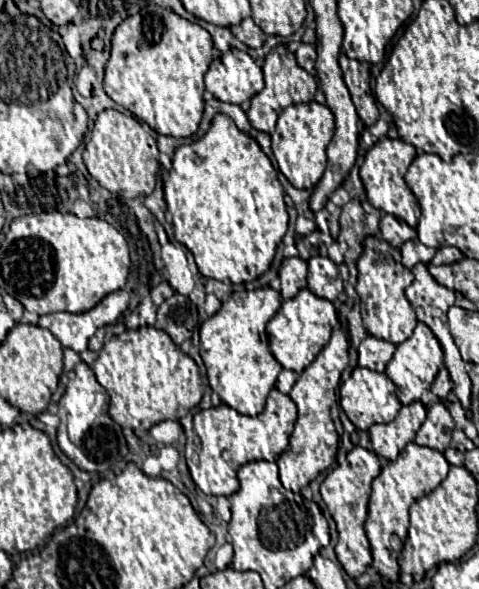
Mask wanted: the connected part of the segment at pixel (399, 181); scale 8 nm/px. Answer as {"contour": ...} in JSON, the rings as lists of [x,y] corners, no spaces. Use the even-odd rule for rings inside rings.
{"contour":[[[382,138],[368,150],[368,154],[364,158],[364,164],[360,168],[360,178],[364,182],[364,188],[366,188],[366,194],[368,194],[368,202],[374,208],[404,220],[412,228],[416,228],[416,224],[418,224],[420,206],[418,206],[418,200],[412,194],[412,190],[406,186],[404,174],[406,174],[406,170],[412,164],[414,158],[416,158],[416,148],[412,144],[406,144],[402,140]]]}

